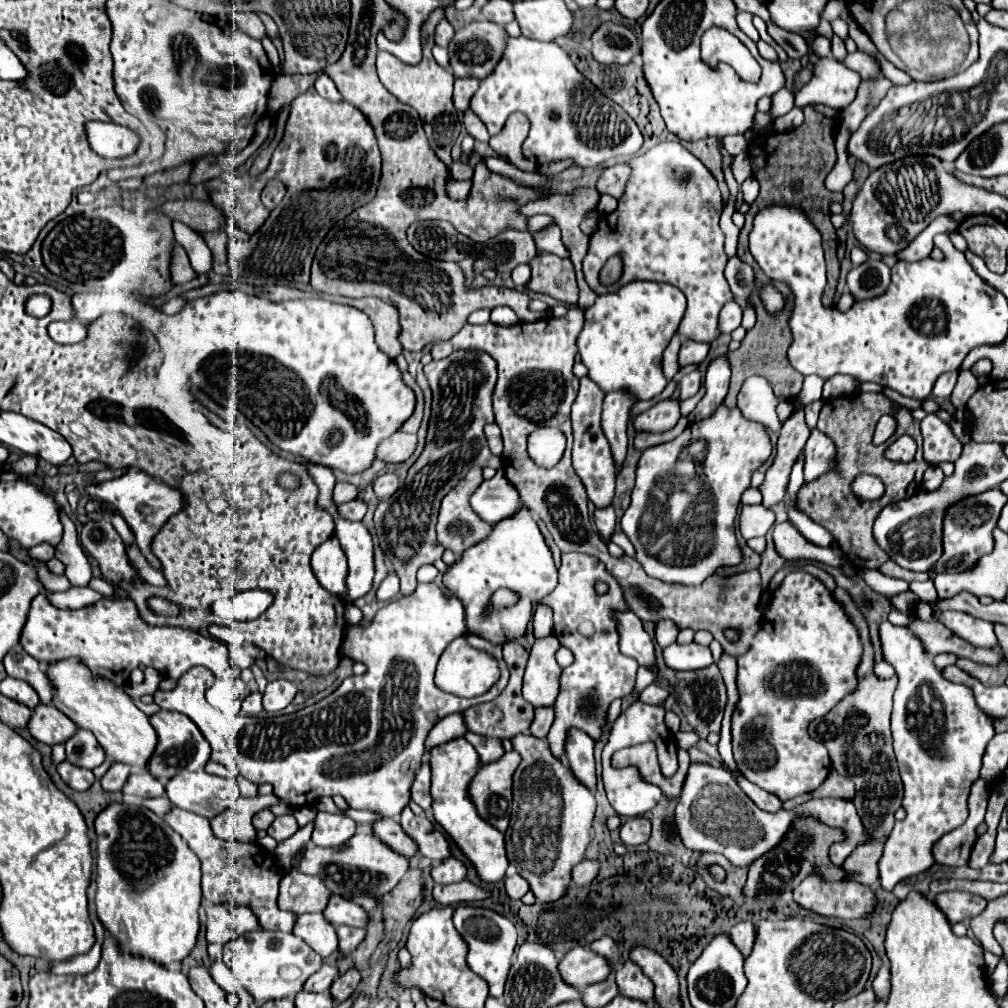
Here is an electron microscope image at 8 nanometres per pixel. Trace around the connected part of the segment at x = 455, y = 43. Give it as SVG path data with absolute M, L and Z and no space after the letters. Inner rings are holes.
M471 22L449 42L449 66L455 78L485 78L493 72L505 48L505 30L493 22Z

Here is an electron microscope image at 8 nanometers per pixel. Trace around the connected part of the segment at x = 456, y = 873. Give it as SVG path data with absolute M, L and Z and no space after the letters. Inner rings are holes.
M445 858L441 862L435 862L431 868L431 878L437 884L453 884L453 882L461 882L465 878L467 870L463 866L463 862L455 860L455 858Z

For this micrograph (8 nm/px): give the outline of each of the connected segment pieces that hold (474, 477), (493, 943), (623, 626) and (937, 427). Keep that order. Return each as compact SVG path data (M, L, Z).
M471 468L471 472L467 472L467 476L443 498L441 508L439 508L439 520L437 520L437 540L443 548L453 550L455 556L461 556L461 552L473 544L477 544L479 540L483 540L489 532L491 532L491 524L483 522L469 506L469 496L473 494L473 490L483 482L481 476L481 468Z
M459 906L453 914L453 924L455 924L457 932L461 934L461 938L465 940L465 944L469 946L469 952L467 952L469 968L477 976L487 980L491 996L501 998L503 984L505 984L505 978L507 978L507 972L511 966L511 956L513 956L513 950L517 944L517 930L515 930L513 922L509 922L507 918L503 918L497 912L487 910L487 908Z
M613 612L613 620L617 620L617 632L621 632L621 636L619 636L619 648L621 648L621 652L625 656L635 658L641 666L651 666L655 662L653 642L649 638L649 634L643 630L641 620L633 612Z
M927 414L921 420L921 432L923 456L927 464L937 466L941 462L955 462L957 456L961 456L961 442L953 436L951 428L935 414Z

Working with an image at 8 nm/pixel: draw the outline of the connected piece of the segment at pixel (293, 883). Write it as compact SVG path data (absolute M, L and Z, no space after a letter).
M291 868L279 884L277 904L285 912L293 912L295 916L305 912L323 912L329 900L329 890L317 876L307 876L295 868Z

